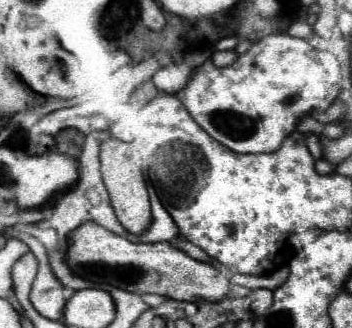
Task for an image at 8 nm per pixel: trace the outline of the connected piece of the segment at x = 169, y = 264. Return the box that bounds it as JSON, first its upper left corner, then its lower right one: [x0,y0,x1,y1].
[67,223,229,303]

